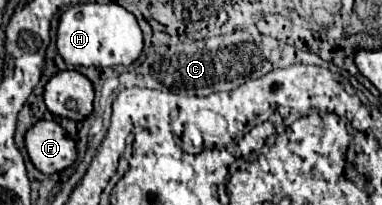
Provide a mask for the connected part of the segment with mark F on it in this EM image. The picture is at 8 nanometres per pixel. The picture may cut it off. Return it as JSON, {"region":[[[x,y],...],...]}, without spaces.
{"region":[[[41,119],[27,129],[25,147],[31,163],[47,175],[69,167],[77,155],[75,143],[67,131],[57,121],[47,119]]]}

